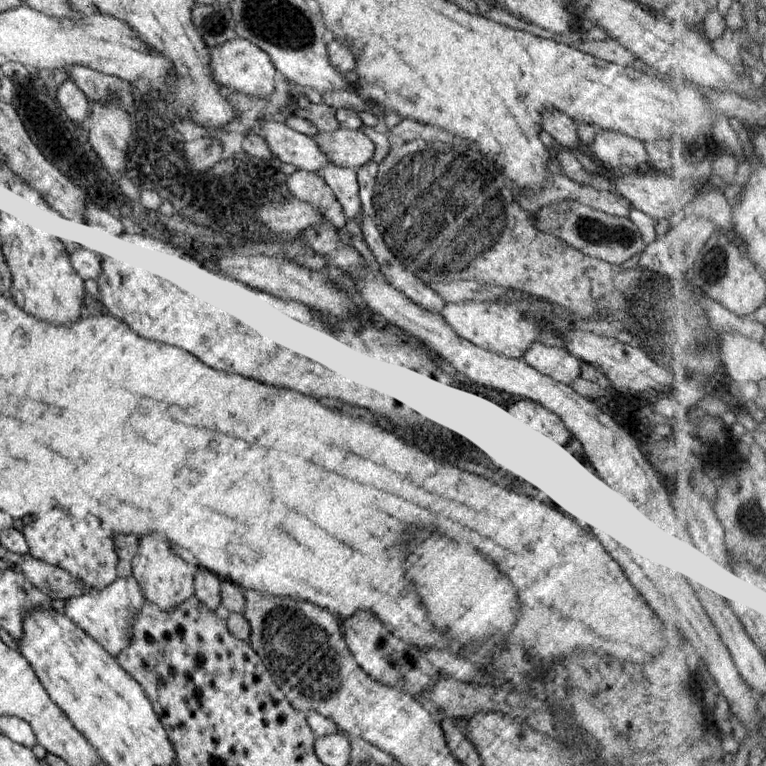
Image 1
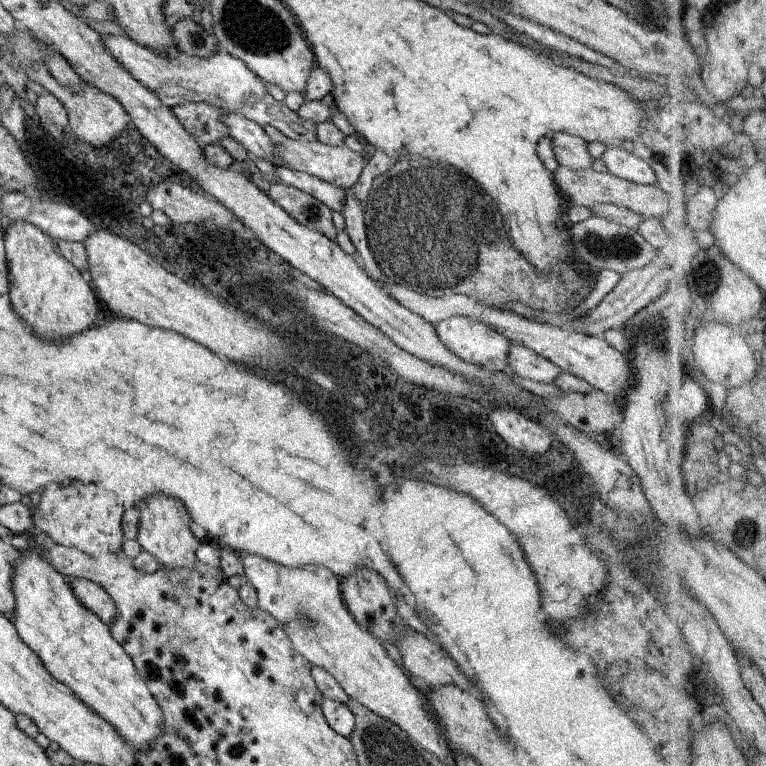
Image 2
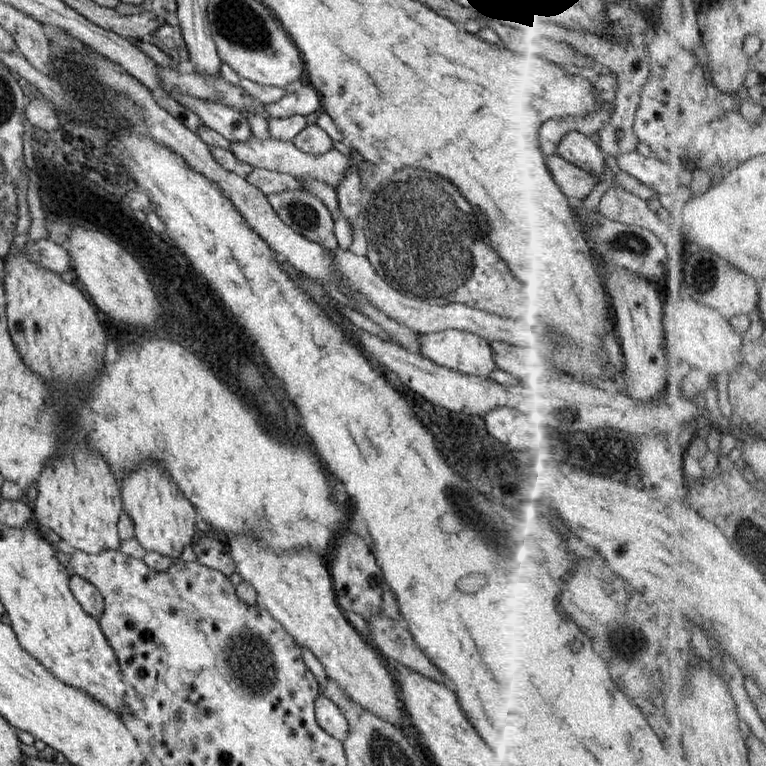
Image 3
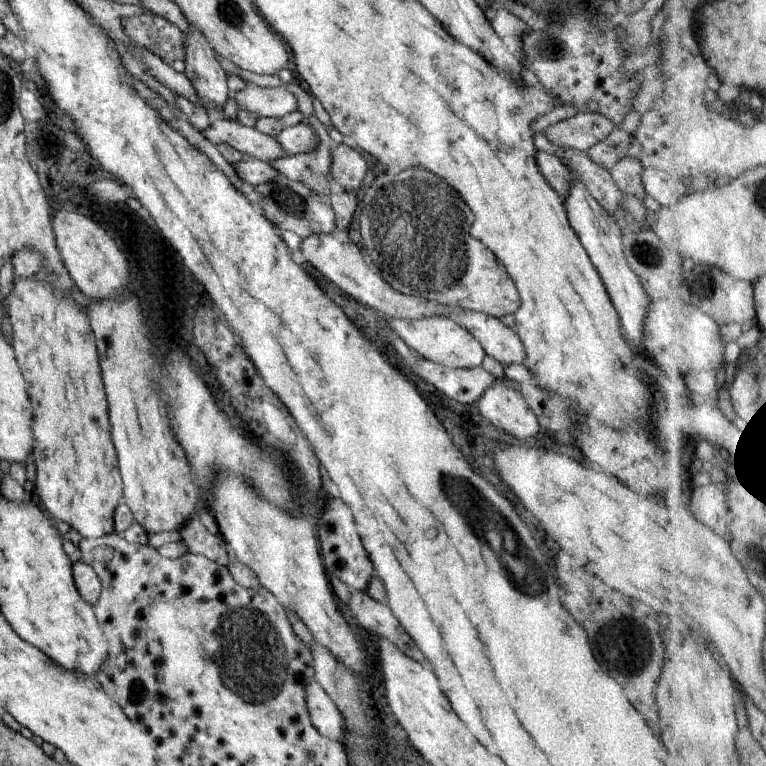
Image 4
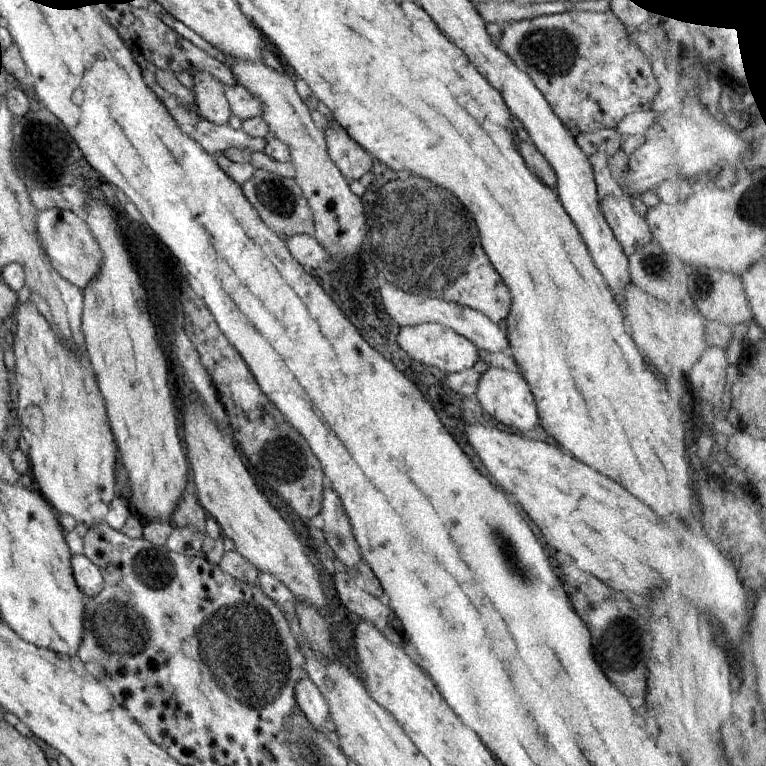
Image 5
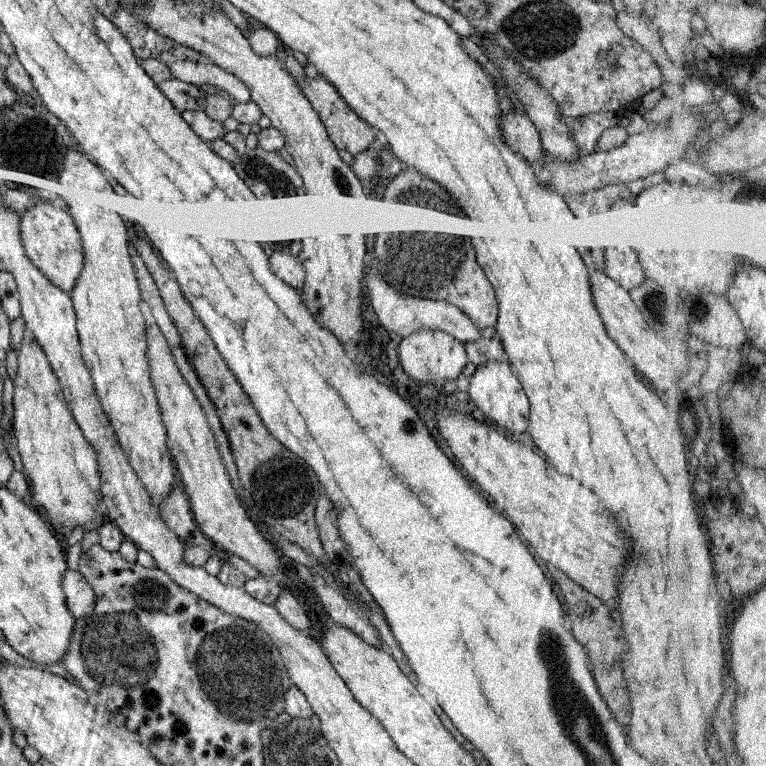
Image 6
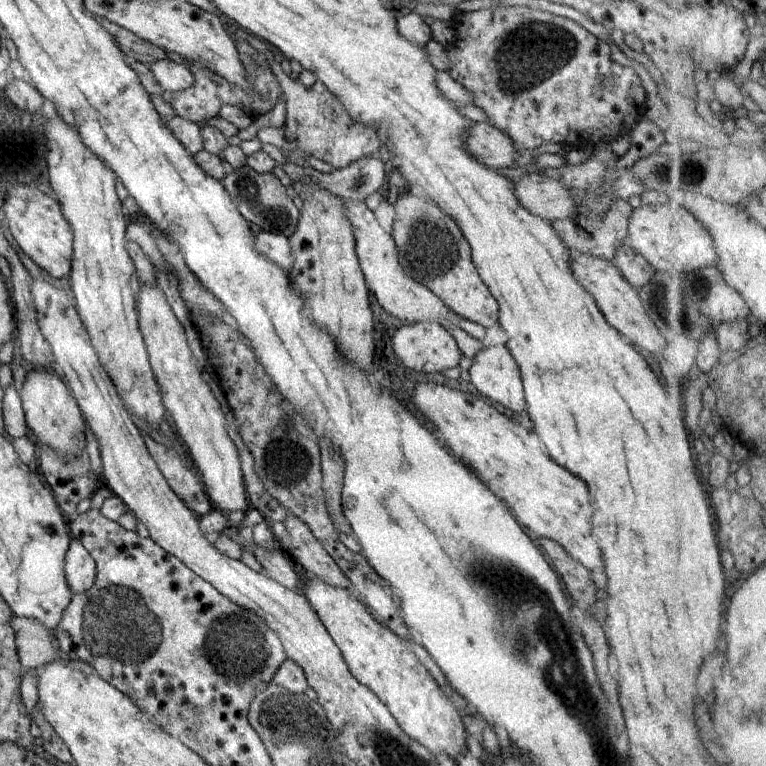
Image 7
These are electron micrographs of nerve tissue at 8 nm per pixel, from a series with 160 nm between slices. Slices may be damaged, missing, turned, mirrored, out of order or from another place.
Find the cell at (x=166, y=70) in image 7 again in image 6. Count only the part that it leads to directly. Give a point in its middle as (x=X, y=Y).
(x=199, y=74)

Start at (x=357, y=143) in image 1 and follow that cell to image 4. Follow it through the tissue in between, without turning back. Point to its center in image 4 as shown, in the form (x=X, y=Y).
(x=264, y=148)

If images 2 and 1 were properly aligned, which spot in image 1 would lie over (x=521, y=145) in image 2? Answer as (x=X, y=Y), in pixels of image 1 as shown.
(x=529, y=130)

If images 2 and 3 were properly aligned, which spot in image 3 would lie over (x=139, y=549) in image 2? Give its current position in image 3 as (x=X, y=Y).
(x=139, y=556)

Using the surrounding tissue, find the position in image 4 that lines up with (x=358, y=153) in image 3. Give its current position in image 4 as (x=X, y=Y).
(x=358, y=146)

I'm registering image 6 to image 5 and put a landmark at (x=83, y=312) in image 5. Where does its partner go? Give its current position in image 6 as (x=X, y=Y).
(x=82, y=325)

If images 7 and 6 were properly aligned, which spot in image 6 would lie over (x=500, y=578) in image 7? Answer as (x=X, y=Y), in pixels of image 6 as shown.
(x=498, y=596)

